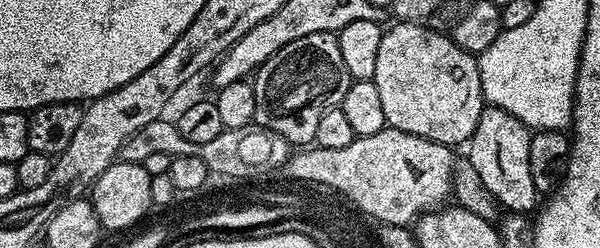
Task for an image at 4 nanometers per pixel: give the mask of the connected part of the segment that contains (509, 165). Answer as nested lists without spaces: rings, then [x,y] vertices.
[[[488,106],[478,118],[478,126],[466,144],[466,159],[474,166],[474,170],[478,170],[482,183],[486,185],[486,190],[490,190],[490,194],[494,194],[496,203],[508,212],[528,214],[528,211],[531,213],[537,207],[538,193],[530,176],[529,163],[532,135],[521,120],[514,118],[514,114],[506,114],[506,110]]]

